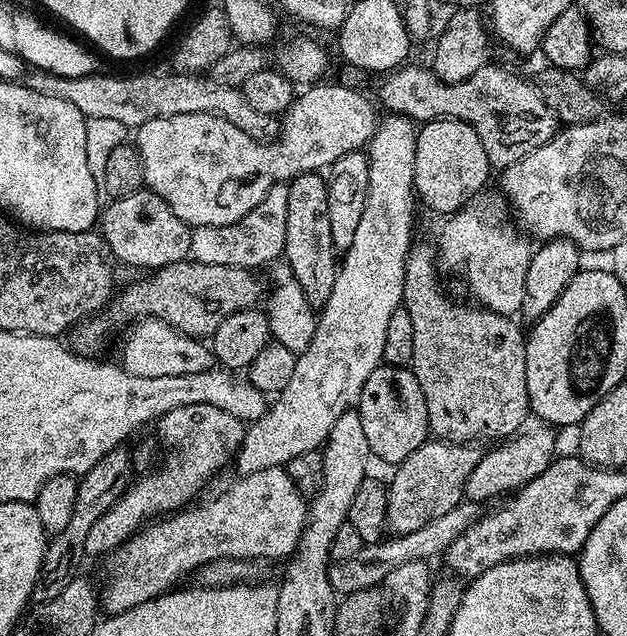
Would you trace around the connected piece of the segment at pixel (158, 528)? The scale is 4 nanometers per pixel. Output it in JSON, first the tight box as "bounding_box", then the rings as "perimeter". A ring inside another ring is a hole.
{"bounding_box":[100,467,308,613],"perimeter":[[[285,467],[269,468],[268,470],[256,470],[256,474],[248,474],[247,476],[238,476],[235,484],[231,488],[226,488],[219,494],[215,500],[210,500],[207,504],[202,504],[199,508],[195,506],[187,507],[185,510],[179,510],[173,514],[167,515],[165,518],[155,519],[153,522],[147,523],[140,531],[136,532],[121,548],[113,553],[114,569],[110,572],[110,577],[106,580],[106,589],[103,587],[100,592],[100,600],[104,605],[107,613],[127,612],[136,606],[140,606],[149,600],[155,600],[158,596],[165,596],[175,586],[181,582],[185,576],[193,577],[198,569],[203,568],[205,564],[211,564],[217,560],[256,560],[259,562],[267,562],[266,560],[278,560],[289,558],[294,555],[294,551],[298,549],[298,543],[302,537],[302,532],[306,529],[306,513],[308,511],[307,497],[294,484]]]}

